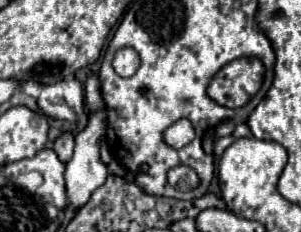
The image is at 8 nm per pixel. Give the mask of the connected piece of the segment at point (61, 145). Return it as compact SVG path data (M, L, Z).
M65 132L55 140L53 150L57 152L57 156L61 158L61 162L69 162L69 158L73 156L73 146L75 146L75 136Z

